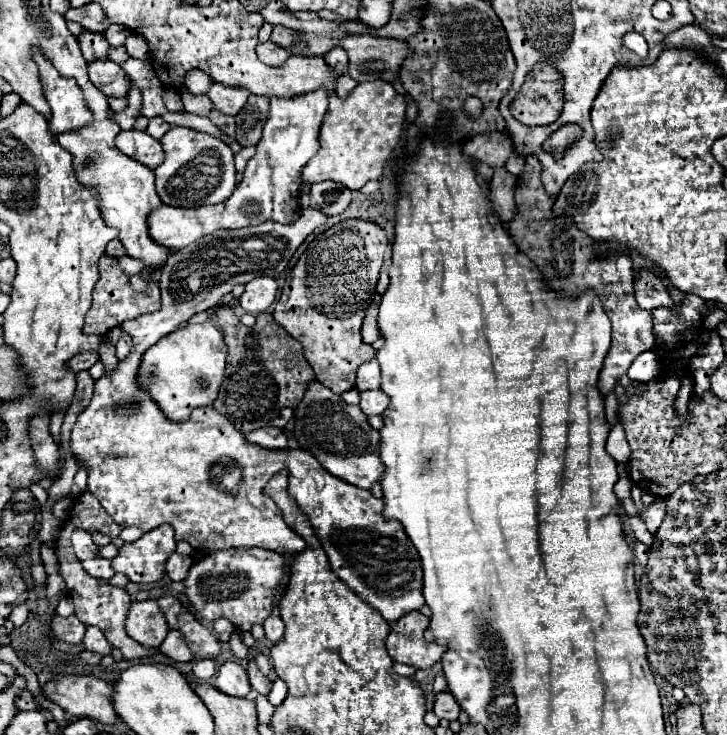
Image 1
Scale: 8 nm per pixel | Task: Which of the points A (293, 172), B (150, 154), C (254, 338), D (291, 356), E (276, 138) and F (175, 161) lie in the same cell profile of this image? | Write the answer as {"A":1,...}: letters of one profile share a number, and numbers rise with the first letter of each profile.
{"A":1,"B":2,"C":3,"D":3,"E":1,"F":4}

